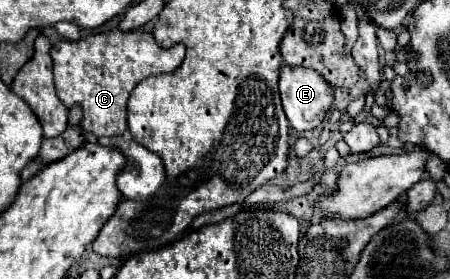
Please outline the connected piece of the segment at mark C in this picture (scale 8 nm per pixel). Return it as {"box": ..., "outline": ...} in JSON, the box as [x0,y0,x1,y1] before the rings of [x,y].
{"box":[50,29,186,137],"outline":[[[114,29],[110,33],[90,35],[90,37],[80,39],[80,41],[58,41],[50,49],[50,55],[52,55],[52,61],[54,61],[54,83],[56,83],[56,91],[58,91],[60,101],[66,107],[80,105],[82,107],[80,127],[84,131],[96,135],[96,137],[122,135],[126,131],[126,103],[128,103],[132,89],[142,79],[146,79],[150,75],[172,73],[182,63],[184,53],[186,53],[186,47],[182,43],[178,43],[170,49],[164,49],[154,41],[154,37],[150,33],[144,33],[144,31],[122,33],[118,29]]]}

